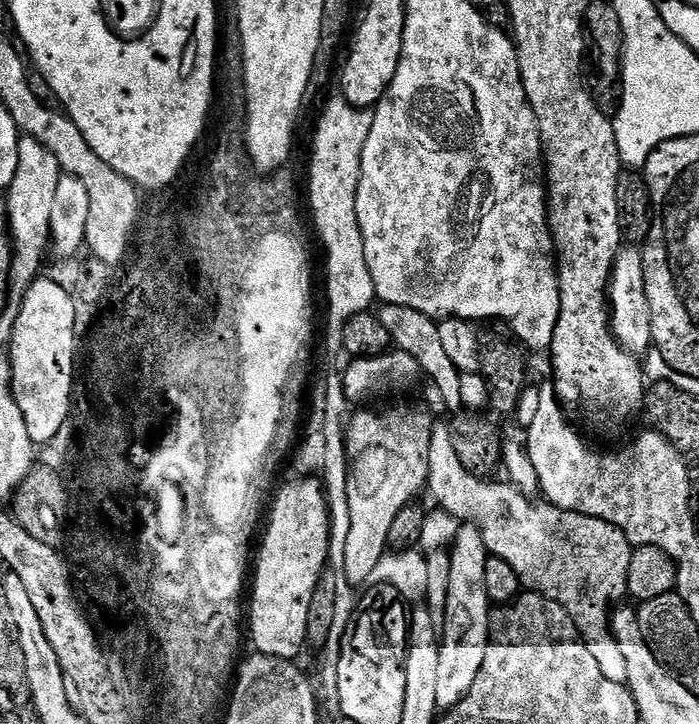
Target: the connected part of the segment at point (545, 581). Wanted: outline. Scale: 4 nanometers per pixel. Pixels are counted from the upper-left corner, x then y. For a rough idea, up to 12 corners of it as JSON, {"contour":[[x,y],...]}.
{"contour":[[431,432],[434,504],[558,602],[627,685],[608,606],[634,546],[604,519],[470,474]]}

